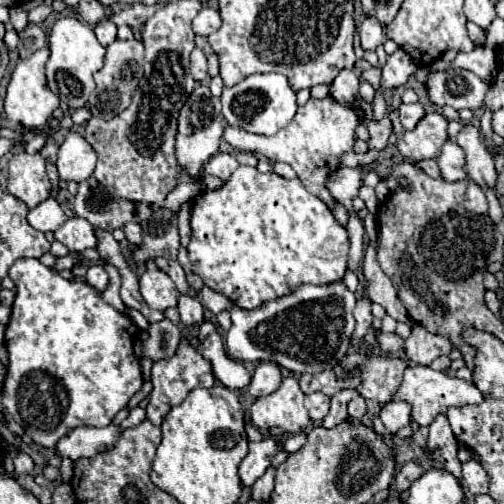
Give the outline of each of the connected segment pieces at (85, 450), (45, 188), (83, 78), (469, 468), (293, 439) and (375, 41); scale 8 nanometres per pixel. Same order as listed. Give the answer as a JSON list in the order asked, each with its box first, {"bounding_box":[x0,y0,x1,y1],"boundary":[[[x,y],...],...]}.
[{"bounding_box":[56,424,120,462],"boundary":[[[116,424],[104,428],[80,426],[58,440],[56,452],[60,458],[70,458],[72,462],[80,458],[90,458],[112,448],[112,444],[116,444],[116,440],[120,438],[120,432],[120,426]]]},{"bounding_box":[8,152,50,208],"boundary":[[[18,152],[10,158],[8,192],[22,200],[28,208],[38,206],[50,196],[50,180],[40,154]]]},{"bounding_box":[46,16,106,110],"boundary":[[[62,16],[56,20],[56,24],[48,34],[48,48],[50,48],[50,58],[46,62],[46,78],[50,90],[72,110],[84,108],[88,96],[96,88],[92,74],[102,68],[104,52],[106,52],[104,46],[96,40],[94,28],[78,20],[76,16]]]},{"bounding_box":[462,460,488,494],"boundary":[[[476,460],[464,462],[462,478],[466,482],[466,488],[472,494],[486,494],[486,490],[488,490],[488,474],[484,472],[480,462],[476,462]]]},{"bounding_box":[282,432,306,454],"boundary":[[[300,432],[296,436],[286,436],[282,450],[288,452],[288,454],[294,454],[294,452],[298,452],[304,446],[304,442],[306,442],[306,432]]]},{"bounding_box":[360,18,384,50],"boundary":[[[366,18],[360,28],[360,44],[364,50],[376,50],[376,46],[384,44],[384,26],[376,18]]]}]

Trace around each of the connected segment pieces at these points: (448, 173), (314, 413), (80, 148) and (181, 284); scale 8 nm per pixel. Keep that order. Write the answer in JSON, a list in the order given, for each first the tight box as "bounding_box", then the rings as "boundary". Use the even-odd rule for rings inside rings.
[{"bounding_box":[438,140,468,182],"boundary":[[[448,140],[444,144],[442,154],[438,156],[438,168],[446,182],[458,182],[458,180],[468,178],[464,150],[454,140]]]},{"bounding_box":[304,392,330,424],"boundary":[[[312,392],[312,394],[308,394],[306,400],[304,400],[304,404],[306,404],[306,410],[308,410],[310,418],[312,418],[316,424],[320,424],[320,422],[324,420],[324,416],[328,414],[328,410],[330,410],[330,398],[324,396],[322,392]]]},{"bounding_box":[58,130,96,182],"boundary":[[[70,130],[60,144],[58,152],[58,174],[60,180],[74,180],[82,182],[92,176],[94,166],[96,166],[96,152],[94,148],[84,140],[84,136],[76,130]]]},{"bounding_box":[154,258,190,294],"boundary":[[[156,258],[154,264],[174,280],[174,284],[176,284],[176,288],[178,288],[180,294],[188,294],[188,292],[190,292],[190,286],[188,286],[188,282],[186,282],[186,274],[184,274],[182,266],[180,266],[176,260]]]}]

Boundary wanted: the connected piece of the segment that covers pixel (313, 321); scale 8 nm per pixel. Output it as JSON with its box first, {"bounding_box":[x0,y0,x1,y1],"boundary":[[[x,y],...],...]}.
{"bounding_box":[226,284,356,374],"boundary":[[[304,284],[296,288],[292,294],[282,296],[278,300],[266,302],[256,310],[244,310],[234,306],[232,312],[232,328],[226,334],[226,354],[232,360],[248,360],[248,362],[274,362],[280,368],[292,372],[292,374],[318,374],[322,370],[334,368],[340,364],[348,352],[350,336],[354,332],[354,316],[352,310],[356,306],[356,296],[342,284],[326,284],[326,286],[314,286]]]}

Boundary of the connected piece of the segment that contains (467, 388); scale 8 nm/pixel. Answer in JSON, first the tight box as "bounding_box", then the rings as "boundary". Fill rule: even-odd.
{"bounding_box":[396,366,482,426],"boundary":[[[408,366],[402,376],[402,384],[396,392],[398,400],[404,400],[412,406],[412,420],[418,426],[428,426],[436,418],[436,412],[446,412],[450,406],[464,406],[464,404],[480,404],[482,396],[480,390],[466,380],[460,380],[456,376],[448,376],[444,372],[436,372],[428,366]]]}

